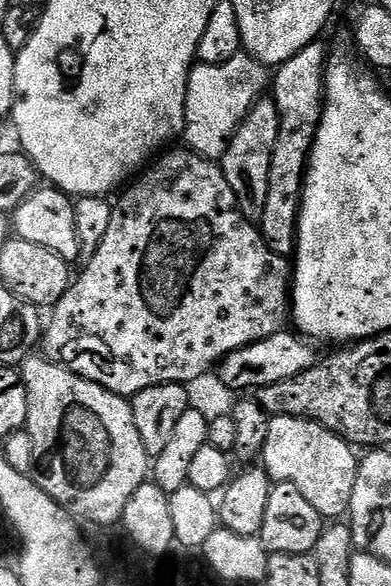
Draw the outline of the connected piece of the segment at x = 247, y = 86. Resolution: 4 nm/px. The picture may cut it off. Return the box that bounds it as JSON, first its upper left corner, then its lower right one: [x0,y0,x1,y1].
[182,54,270,162]

